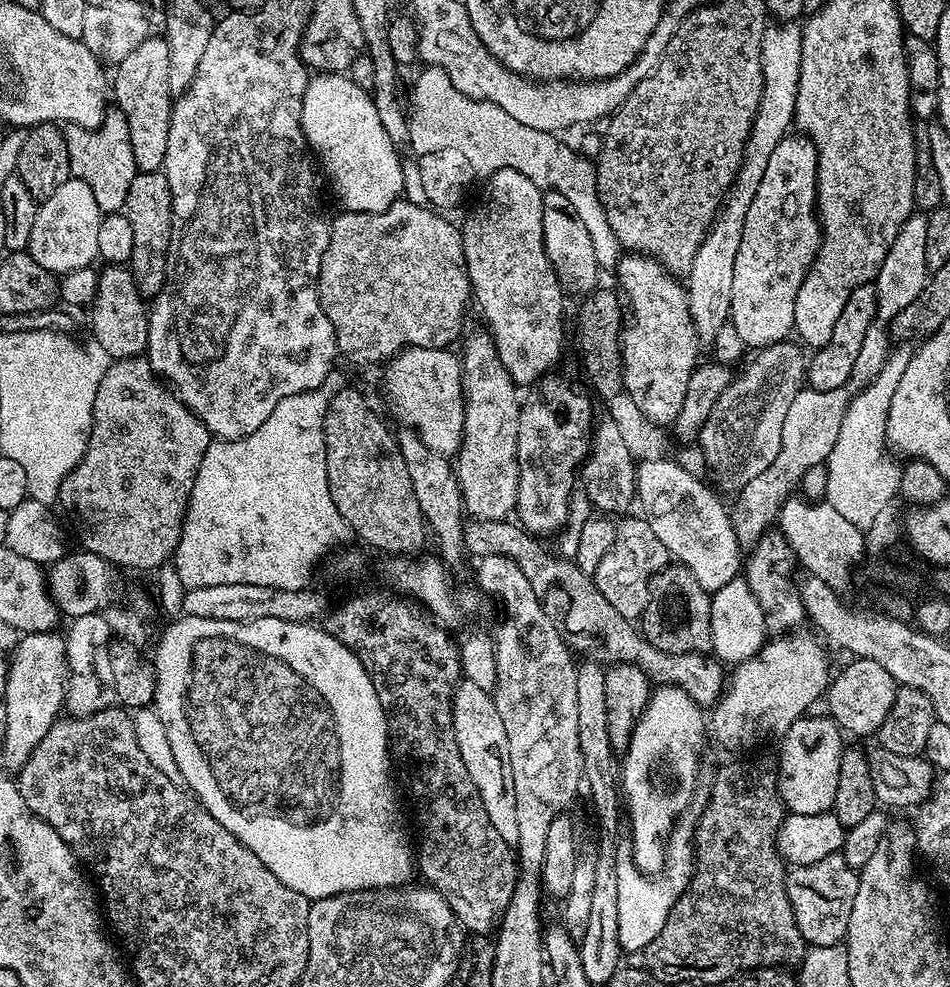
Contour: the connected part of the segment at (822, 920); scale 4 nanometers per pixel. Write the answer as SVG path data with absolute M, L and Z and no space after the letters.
M840 854L822 858L822 862L793 867L785 875L784 885L790 900L790 910L794 910L794 922L805 945L834 946L847 937L850 910L854 910L854 894L858 894L859 881L857 869L849 866Z

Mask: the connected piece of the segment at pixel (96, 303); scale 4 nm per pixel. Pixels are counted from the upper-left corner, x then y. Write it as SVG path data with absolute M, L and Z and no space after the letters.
M104 266L99 269L98 290L90 305L92 332L95 343L106 350L112 360L125 360L131 356L143 357L148 350L149 305L140 295L131 271L124 266Z

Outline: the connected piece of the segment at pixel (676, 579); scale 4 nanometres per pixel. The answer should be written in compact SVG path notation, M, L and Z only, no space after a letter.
M672 562L667 568L655 572L648 583L648 605L640 615L638 627L644 637L658 650L670 654L686 654L687 652L707 653L711 649L711 595L701 588L694 574L684 564Z

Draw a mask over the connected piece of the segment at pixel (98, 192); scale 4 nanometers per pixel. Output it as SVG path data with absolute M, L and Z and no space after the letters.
M115 106L104 113L97 128L83 128L69 124L63 129L66 138L66 150L70 154L70 170L75 179L86 182L98 201L101 213L119 212L126 202L126 193L130 191L130 182L136 177L134 150L130 147L130 126L126 114Z

